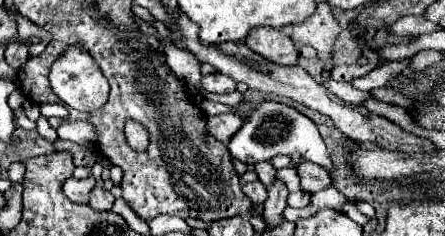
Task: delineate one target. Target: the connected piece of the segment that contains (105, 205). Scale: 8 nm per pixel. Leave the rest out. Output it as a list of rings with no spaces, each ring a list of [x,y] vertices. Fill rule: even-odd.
[[[95,185],[95,189],[91,191],[91,199],[89,199],[89,207],[95,211],[111,211],[115,197],[105,191],[101,185]]]

